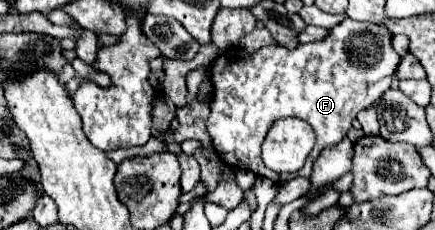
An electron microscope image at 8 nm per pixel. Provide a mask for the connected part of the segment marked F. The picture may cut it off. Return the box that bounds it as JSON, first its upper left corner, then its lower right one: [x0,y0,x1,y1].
[207,19,399,183]

